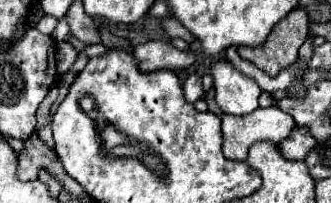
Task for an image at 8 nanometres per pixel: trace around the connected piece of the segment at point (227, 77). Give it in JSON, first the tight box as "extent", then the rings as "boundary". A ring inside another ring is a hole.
{"extent":[211,60,261,116],"boundary":[[[227,60],[217,62],[211,74],[215,84],[215,102],[223,114],[245,116],[257,108],[261,88],[253,78],[239,74]]]}

